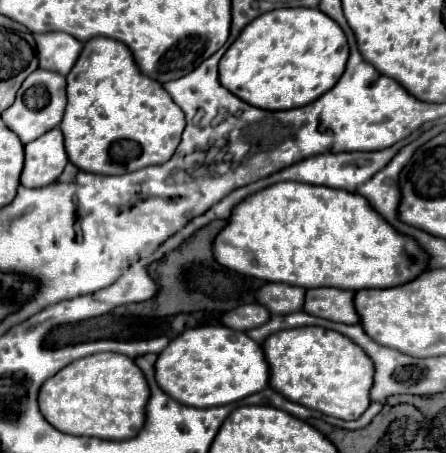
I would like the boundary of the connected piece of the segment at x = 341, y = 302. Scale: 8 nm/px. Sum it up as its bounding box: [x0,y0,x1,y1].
[302,288,358,324]

